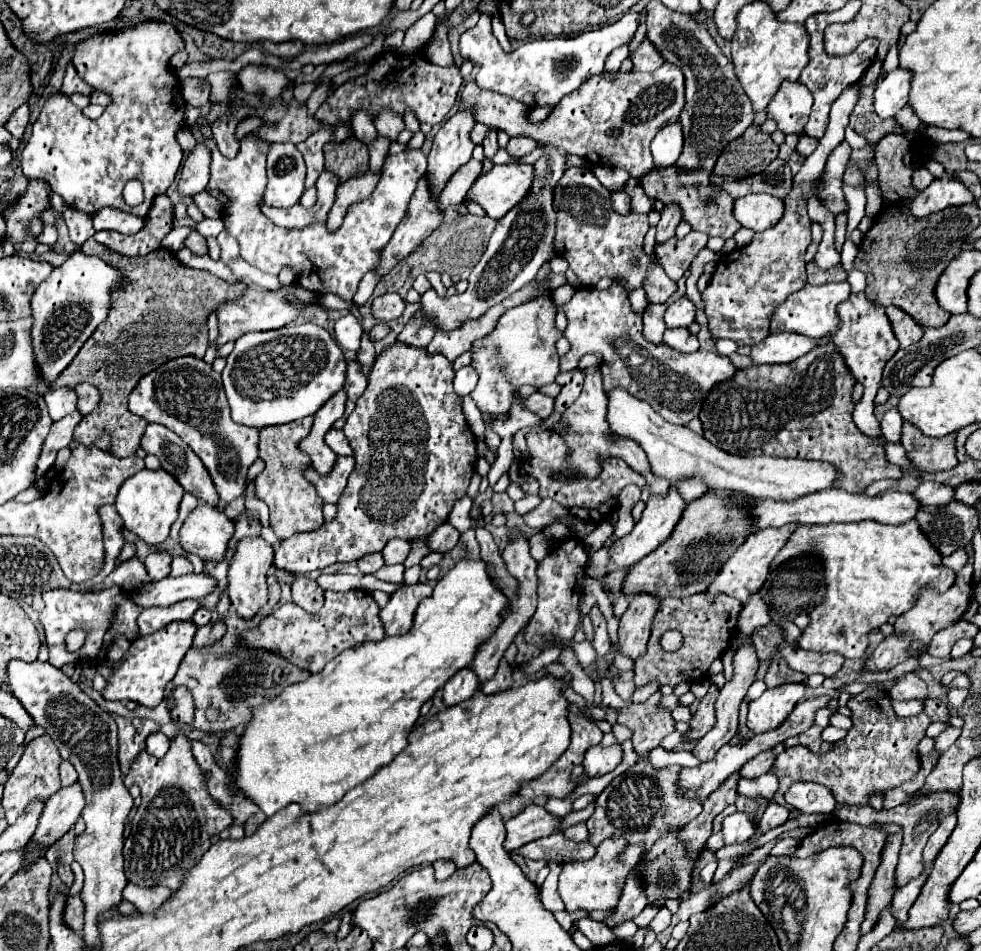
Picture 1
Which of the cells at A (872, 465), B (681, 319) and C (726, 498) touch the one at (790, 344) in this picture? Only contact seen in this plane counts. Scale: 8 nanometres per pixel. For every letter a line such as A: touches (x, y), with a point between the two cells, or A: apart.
A: touches (784, 363)
B: apart
C: apart

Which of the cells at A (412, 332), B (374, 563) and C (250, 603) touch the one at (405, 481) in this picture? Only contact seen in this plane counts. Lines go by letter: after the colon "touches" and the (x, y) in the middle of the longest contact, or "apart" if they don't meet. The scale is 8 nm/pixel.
A: touches (409, 346)
B: touches (369, 554)
C: touches (272, 557)

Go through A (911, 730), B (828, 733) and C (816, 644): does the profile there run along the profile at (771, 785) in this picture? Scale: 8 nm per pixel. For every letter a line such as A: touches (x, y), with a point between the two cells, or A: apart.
A: touches (777, 783)
B: apart
C: apart

